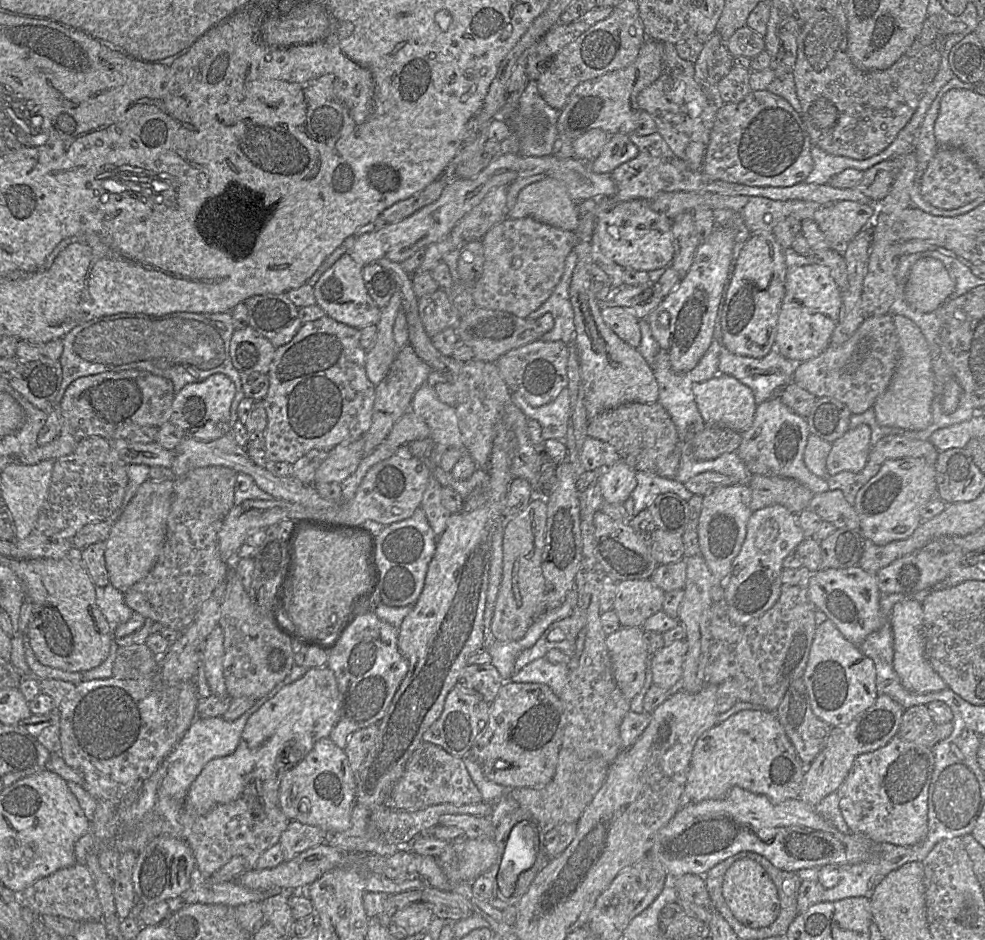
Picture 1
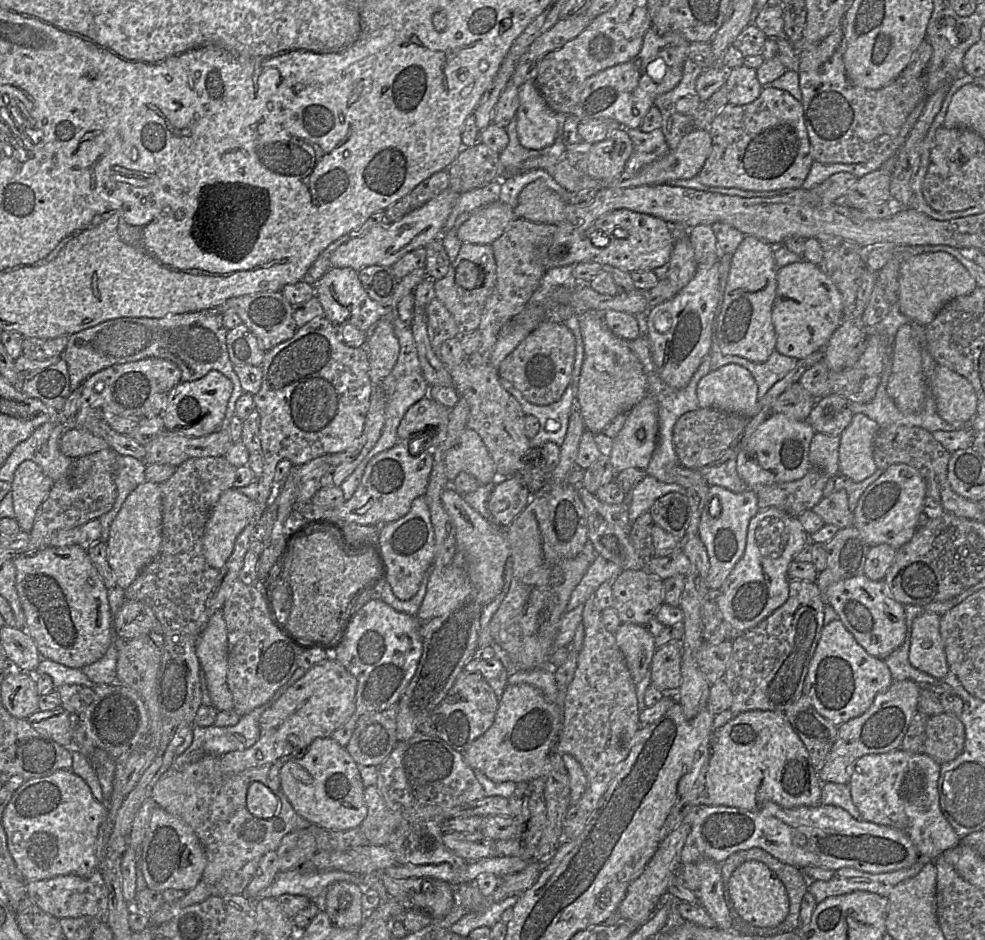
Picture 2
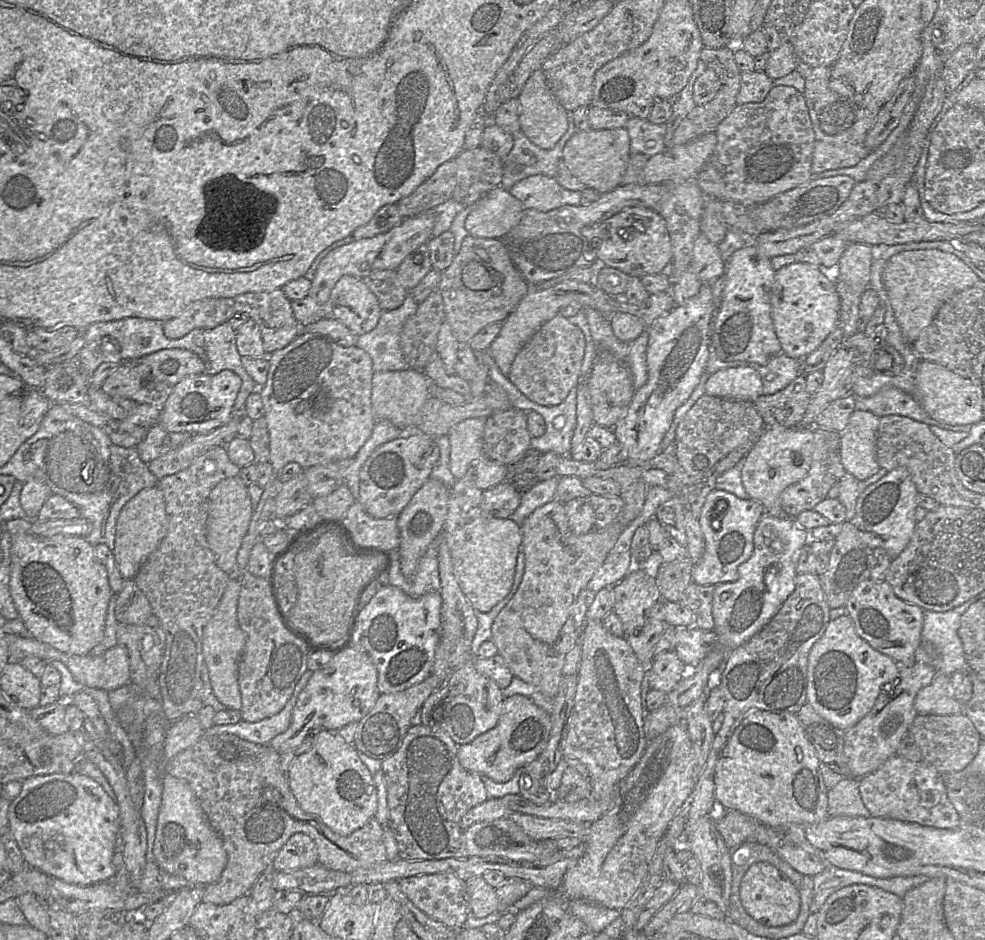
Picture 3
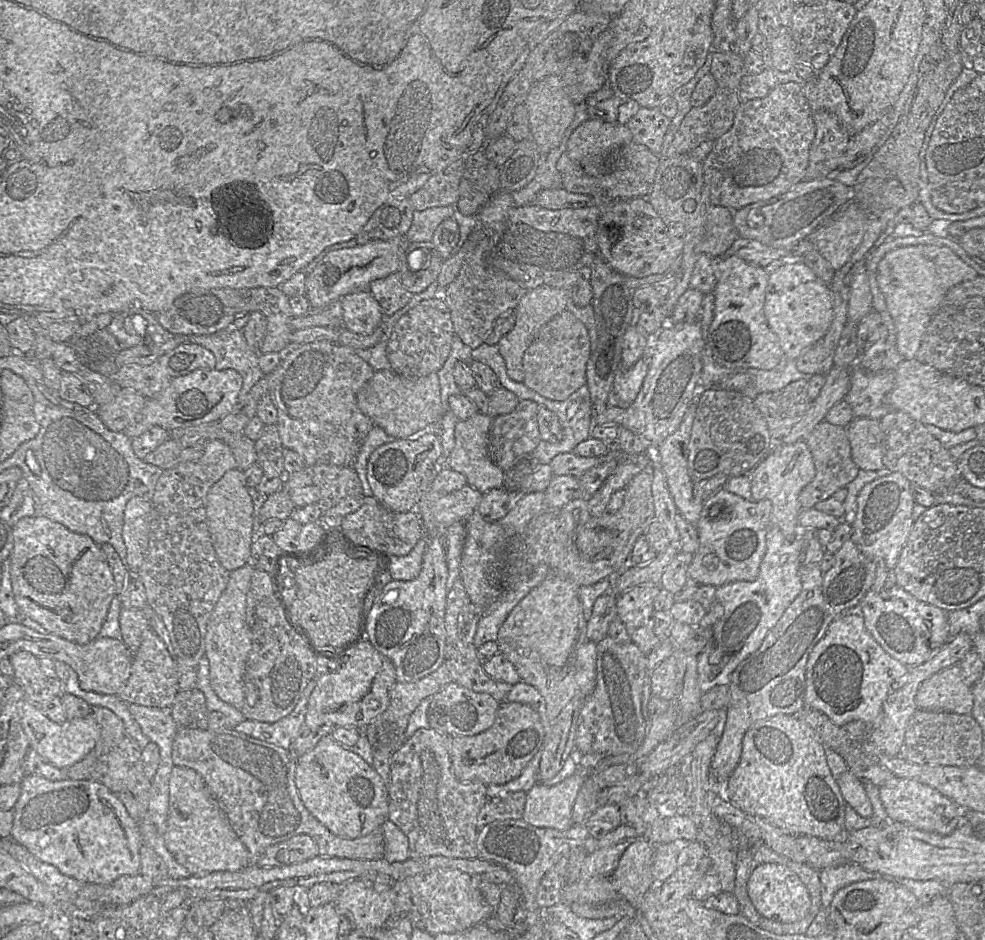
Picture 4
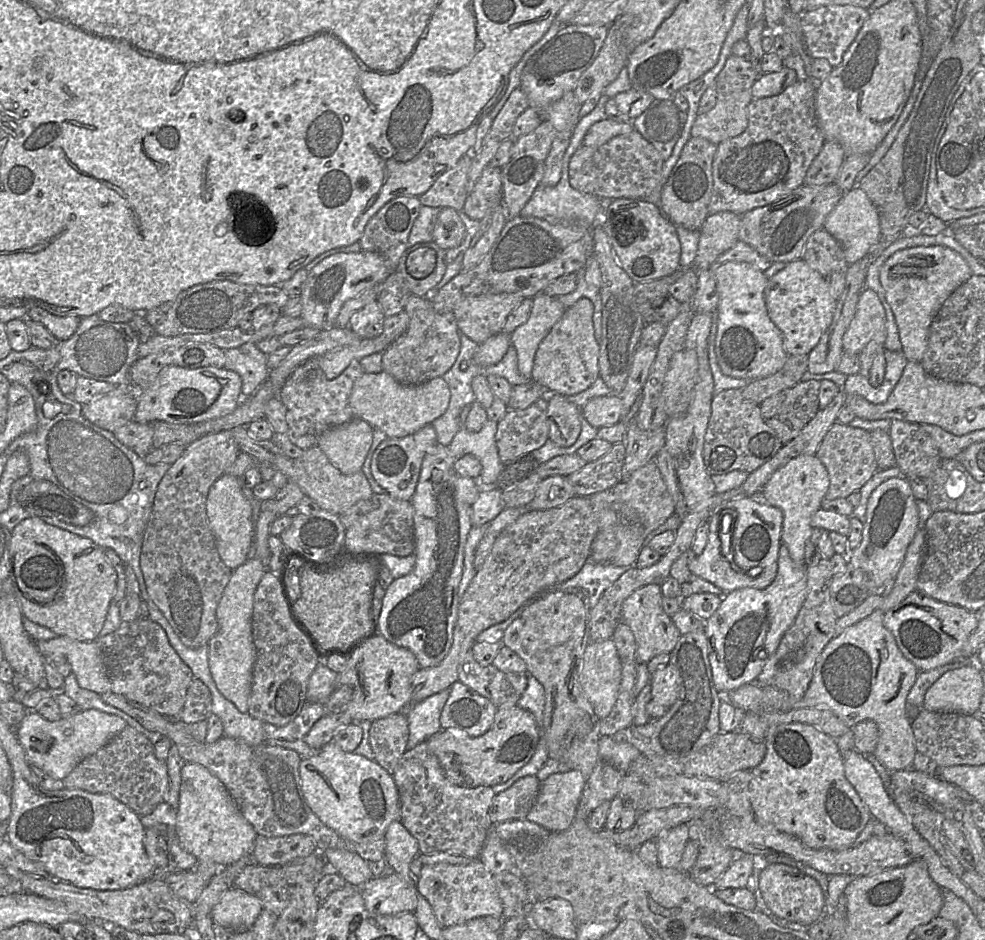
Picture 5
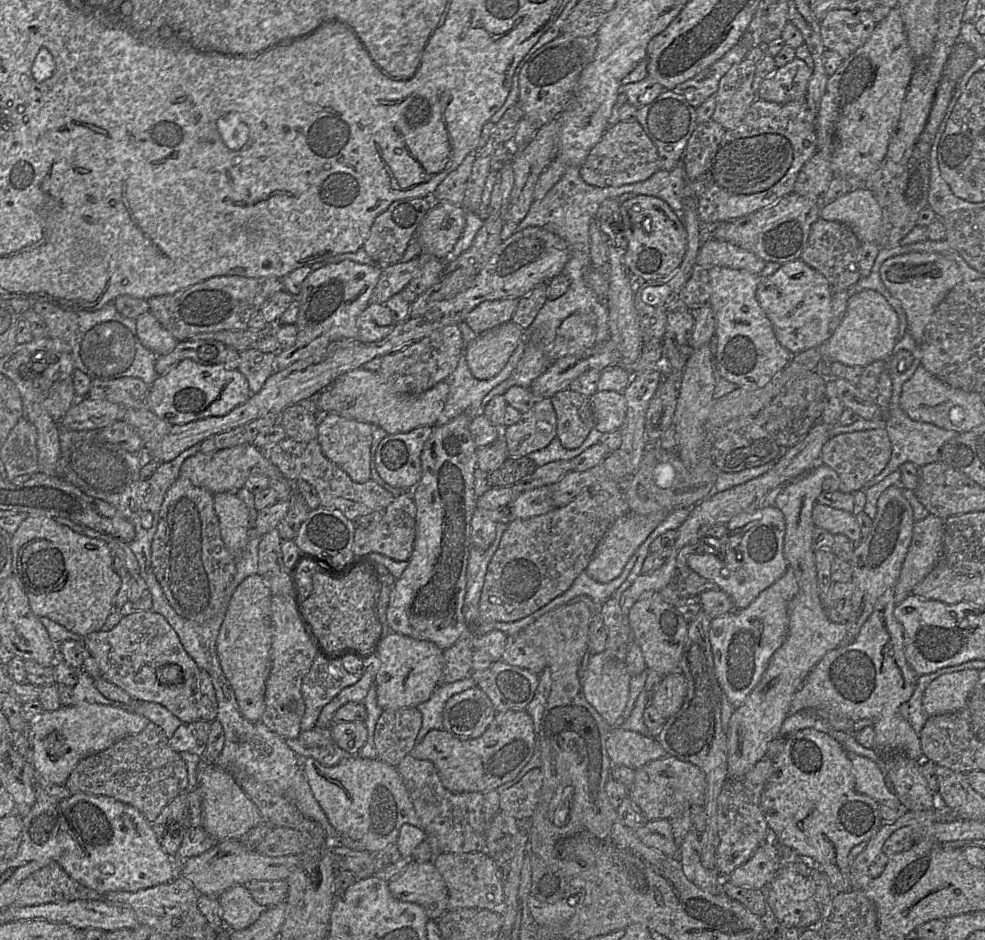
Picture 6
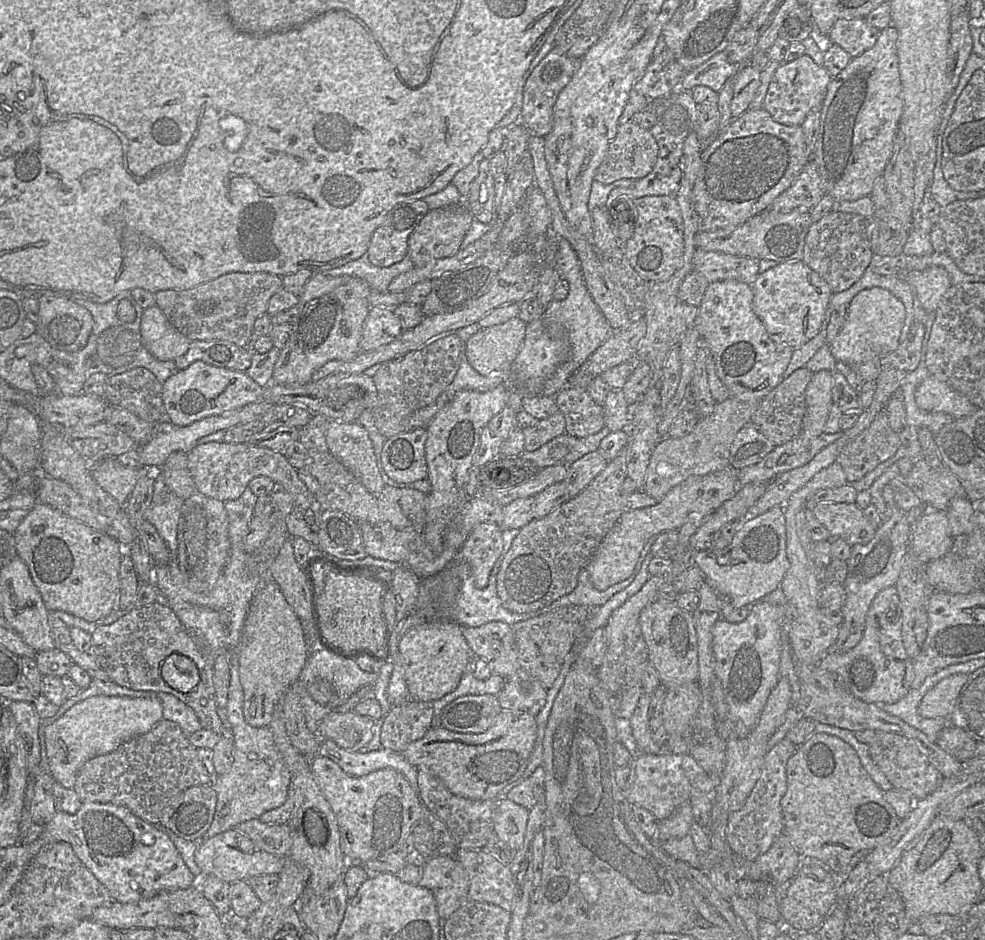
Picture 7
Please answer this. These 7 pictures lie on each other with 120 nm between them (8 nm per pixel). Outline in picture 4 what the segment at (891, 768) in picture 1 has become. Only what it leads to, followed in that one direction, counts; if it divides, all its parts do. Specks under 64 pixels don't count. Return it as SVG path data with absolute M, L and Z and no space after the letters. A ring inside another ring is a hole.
M893 777L879 787L879 797L888 819L941 835L952 833L963 821L966 809L933 787L913 779Z

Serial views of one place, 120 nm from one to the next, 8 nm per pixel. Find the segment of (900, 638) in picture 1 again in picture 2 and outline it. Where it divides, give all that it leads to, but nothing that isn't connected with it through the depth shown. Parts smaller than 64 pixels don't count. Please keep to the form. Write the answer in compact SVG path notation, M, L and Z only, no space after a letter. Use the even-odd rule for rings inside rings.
M923 612L911 627L908 660L910 664L935 678L943 678L949 671L940 635L940 616Z

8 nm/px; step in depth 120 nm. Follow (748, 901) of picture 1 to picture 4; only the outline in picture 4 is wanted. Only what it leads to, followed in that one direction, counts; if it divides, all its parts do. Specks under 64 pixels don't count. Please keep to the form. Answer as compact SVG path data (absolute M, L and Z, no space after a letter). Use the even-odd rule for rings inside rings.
M776 863L757 866L748 880L747 892L760 915L782 923L802 920L808 914L811 905L809 892L800 878L787 867Z

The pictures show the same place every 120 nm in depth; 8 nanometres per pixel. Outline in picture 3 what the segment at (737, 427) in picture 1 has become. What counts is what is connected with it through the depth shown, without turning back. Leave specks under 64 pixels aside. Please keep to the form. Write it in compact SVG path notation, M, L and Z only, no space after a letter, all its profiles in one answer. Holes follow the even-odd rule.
M737 367L717 371L705 383L705 394L720 398L755 402L761 396L762 381L752 368Z

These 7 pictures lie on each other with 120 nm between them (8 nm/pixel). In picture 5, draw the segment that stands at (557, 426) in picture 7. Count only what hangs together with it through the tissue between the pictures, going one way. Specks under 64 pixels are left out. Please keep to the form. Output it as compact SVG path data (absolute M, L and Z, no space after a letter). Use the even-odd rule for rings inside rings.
M547 398L525 409L510 409L497 424L495 441L503 464L542 447L549 438Z

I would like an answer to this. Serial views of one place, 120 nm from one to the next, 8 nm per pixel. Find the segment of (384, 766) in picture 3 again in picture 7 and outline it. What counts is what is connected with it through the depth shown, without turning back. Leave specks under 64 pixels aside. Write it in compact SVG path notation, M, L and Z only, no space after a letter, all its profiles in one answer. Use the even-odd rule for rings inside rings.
M417 770L417 794L422 804L447 827L458 849L484 849L493 831L497 800L471 800L452 794L436 776Z

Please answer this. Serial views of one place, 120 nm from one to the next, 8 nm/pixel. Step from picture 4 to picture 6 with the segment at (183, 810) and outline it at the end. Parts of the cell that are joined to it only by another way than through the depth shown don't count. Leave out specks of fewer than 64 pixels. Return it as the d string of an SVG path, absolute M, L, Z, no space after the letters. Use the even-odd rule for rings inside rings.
M199 763L196 789L202 796L201 827L217 841L242 839L261 821L257 806L248 798L233 776L214 763Z

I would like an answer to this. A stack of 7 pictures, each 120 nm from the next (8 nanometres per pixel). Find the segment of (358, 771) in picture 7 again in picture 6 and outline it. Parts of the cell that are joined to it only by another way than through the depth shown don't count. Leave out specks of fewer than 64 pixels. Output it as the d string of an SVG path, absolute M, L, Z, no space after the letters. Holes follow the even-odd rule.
M317 726L301 731L297 738L286 739L286 744L299 759L312 758L326 767L337 765L351 757L333 741L330 729Z

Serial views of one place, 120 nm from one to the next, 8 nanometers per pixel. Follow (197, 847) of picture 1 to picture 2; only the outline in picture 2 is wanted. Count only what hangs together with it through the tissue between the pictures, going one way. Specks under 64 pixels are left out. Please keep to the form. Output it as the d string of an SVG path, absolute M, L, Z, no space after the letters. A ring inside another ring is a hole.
M206 755L183 769L169 768L153 788L155 805L185 821L203 846L207 864L202 881L210 887L211 896L244 894L261 857L267 852L276 851L282 838L295 830L308 829L315 837L318 851L345 851L369 845L360 826L346 831L332 831L299 816L281 788L279 792L273 792L279 799L274 816L270 819L253 816L246 805L248 788L255 781L270 788L270 768L270 764L265 764L226 775L220 769L220 757Z

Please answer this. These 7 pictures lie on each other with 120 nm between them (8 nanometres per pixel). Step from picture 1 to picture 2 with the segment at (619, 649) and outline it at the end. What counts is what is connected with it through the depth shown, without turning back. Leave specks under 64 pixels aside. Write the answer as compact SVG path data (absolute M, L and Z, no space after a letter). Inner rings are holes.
M622 623L614 636L636 685L649 669L656 650L655 637L643 625L630 623Z

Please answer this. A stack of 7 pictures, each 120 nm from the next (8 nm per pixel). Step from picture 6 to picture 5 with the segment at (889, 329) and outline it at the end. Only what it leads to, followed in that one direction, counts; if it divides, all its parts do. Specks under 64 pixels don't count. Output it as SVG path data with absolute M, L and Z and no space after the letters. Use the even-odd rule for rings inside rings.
M863 289L858 297L856 311L842 338L843 352L859 355L878 333L886 332L886 314L877 294Z

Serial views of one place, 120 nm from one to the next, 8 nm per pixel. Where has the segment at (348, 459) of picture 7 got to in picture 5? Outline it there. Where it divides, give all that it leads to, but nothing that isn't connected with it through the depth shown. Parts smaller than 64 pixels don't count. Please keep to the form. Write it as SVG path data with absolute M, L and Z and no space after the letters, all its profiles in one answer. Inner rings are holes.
M355 417L324 431L319 437L318 446L343 474L355 474L362 470L372 446L373 431L369 423Z

